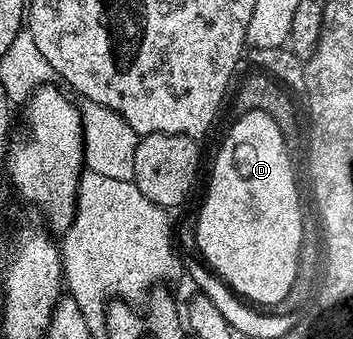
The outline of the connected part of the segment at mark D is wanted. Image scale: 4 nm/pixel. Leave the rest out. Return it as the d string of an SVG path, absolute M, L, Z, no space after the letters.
M246 110L240 116L242 118L222 140L221 151L213 162L209 191L197 218L197 246L209 270L235 295L250 303L272 308L277 301L284 300L295 284L297 268L301 265L301 245L307 233L303 224L306 211L303 209L303 194L301 198L301 190L297 187L297 174L289 159L289 146L285 143L287 135L281 129L281 123L265 110Z

